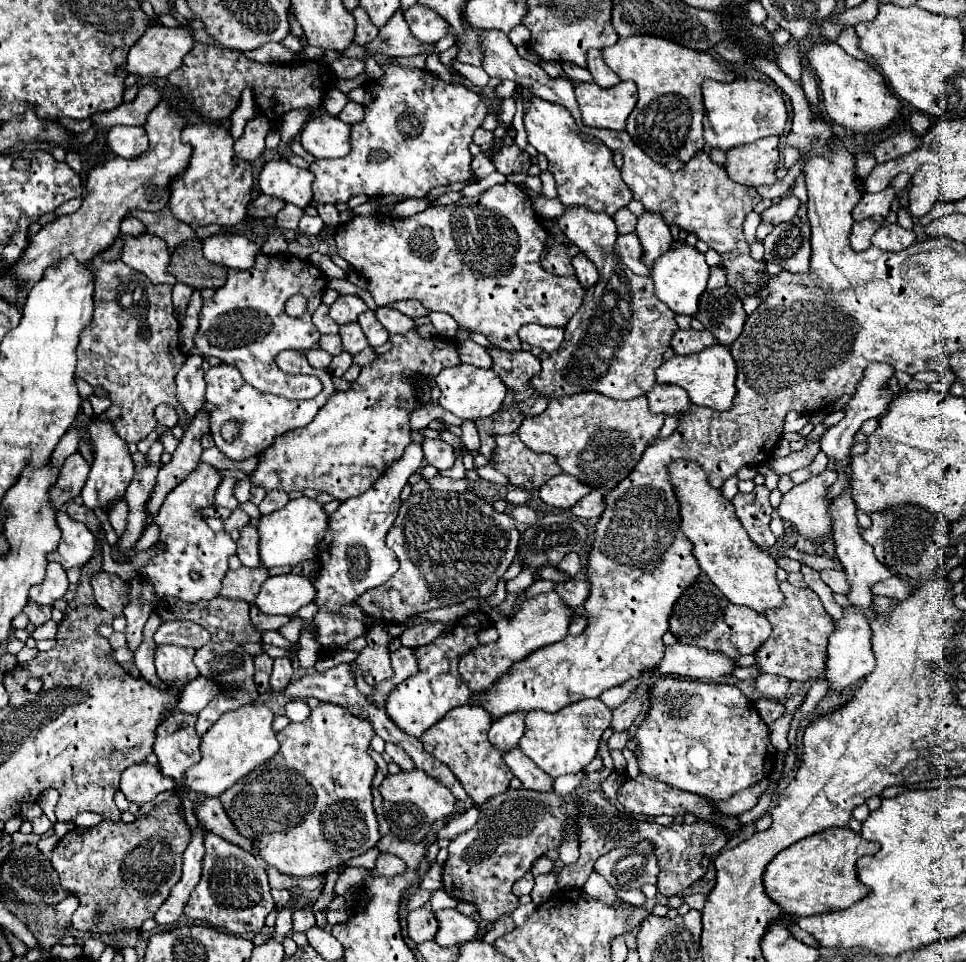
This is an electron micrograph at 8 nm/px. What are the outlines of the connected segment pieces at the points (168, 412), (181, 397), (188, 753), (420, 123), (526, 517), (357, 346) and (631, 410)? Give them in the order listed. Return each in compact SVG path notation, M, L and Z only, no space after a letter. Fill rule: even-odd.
M159 404L155 408L155 418L161 426L167 426L167 428L173 428L179 422L179 416L177 416L175 408L169 406L169 404Z
M193 350L193 354L187 356L183 368L177 372L177 400L185 408L187 418L191 420L205 404L205 380L203 380L203 368L201 368L203 356Z
M173 712L159 728L153 752L159 758L159 768L165 776L177 780L177 790L183 788L183 772L199 760L199 734L195 730L197 716Z
M385 66L385 78L373 80L365 86L373 94L373 102L367 104L367 116L363 124L351 126L351 152L335 160L315 158L309 166L315 172L313 200L321 204L341 204L351 196L365 194L373 196L405 196L405 198L425 198L433 188L443 184L459 182L459 178L471 178L471 136L483 124L487 108L481 98L465 86L457 86L433 76L427 70L405 68L405 66Z
M528 505L516 506L512 512L514 519L520 523L524 523L527 526L535 524L538 520L537 513Z
M351 322L351 324L341 326L339 334L343 338L343 348L347 352L351 352L351 354L357 354L357 352L361 352L363 348L369 346L369 342L367 342L367 338L365 338L359 322Z
M579 392L573 396L563 396L563 402L553 398L543 414L523 418L517 434L527 448L531 448L539 454L549 452L549 454L557 456L559 466L565 474L573 474L575 478L579 478L583 484L589 484L591 488L611 490L623 478L627 478L631 474L631 470L639 462L643 450L647 448L649 440L657 438L657 434L663 426L663 420L665 420L665 414L651 414L645 396L637 396L631 400L615 400L615 398L597 394L597 392Z

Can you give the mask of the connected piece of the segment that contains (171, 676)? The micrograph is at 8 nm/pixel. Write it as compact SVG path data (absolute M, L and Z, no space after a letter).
M159 646L155 652L155 668L157 676L175 688L183 688L187 682L199 676L193 664L193 648L181 646Z

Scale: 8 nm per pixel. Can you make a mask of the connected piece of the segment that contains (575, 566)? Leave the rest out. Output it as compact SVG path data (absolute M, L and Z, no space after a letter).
M569 552L569 554L561 560L561 564L557 564L557 568L563 570L563 572L567 572L567 574L571 574L571 576L575 576L583 566L581 566L579 556L577 556L575 552Z

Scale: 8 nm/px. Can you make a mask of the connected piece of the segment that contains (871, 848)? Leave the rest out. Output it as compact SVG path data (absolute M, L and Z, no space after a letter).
M849 828L823 830L795 842L793 846L779 852L775 860L771 860L763 874L765 892L785 914L795 918L849 908L869 892L869 888L857 878L855 862L861 856L875 854L877 850L877 842L869 842Z

